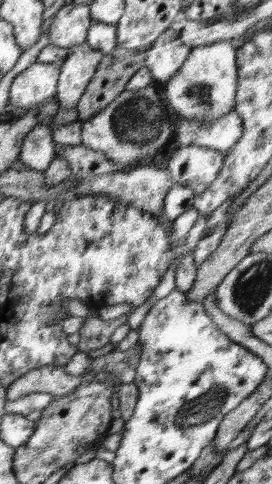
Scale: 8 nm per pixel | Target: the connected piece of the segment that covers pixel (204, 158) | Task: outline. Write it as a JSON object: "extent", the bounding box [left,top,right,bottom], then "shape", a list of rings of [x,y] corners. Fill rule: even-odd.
{"extent":[165,145,224,196],"shape":[[[197,145],[174,147],[167,153],[165,168],[172,182],[191,188],[195,196],[208,191],[224,166],[224,153]]]}

